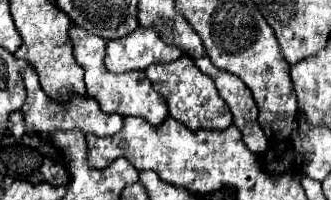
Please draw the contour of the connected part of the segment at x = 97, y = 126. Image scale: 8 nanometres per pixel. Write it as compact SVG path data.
M27 66L23 70L23 80L25 80L25 86L27 86L27 98L25 98L25 104L21 106L25 134L53 136L57 130L81 130L83 134L113 136L113 134L117 134L123 128L123 118L119 114L105 114L105 112L101 112L97 100L93 100L93 98L73 96L65 104L59 104L59 102L47 98L45 92L41 90L41 86L39 86L37 72L31 66Z

